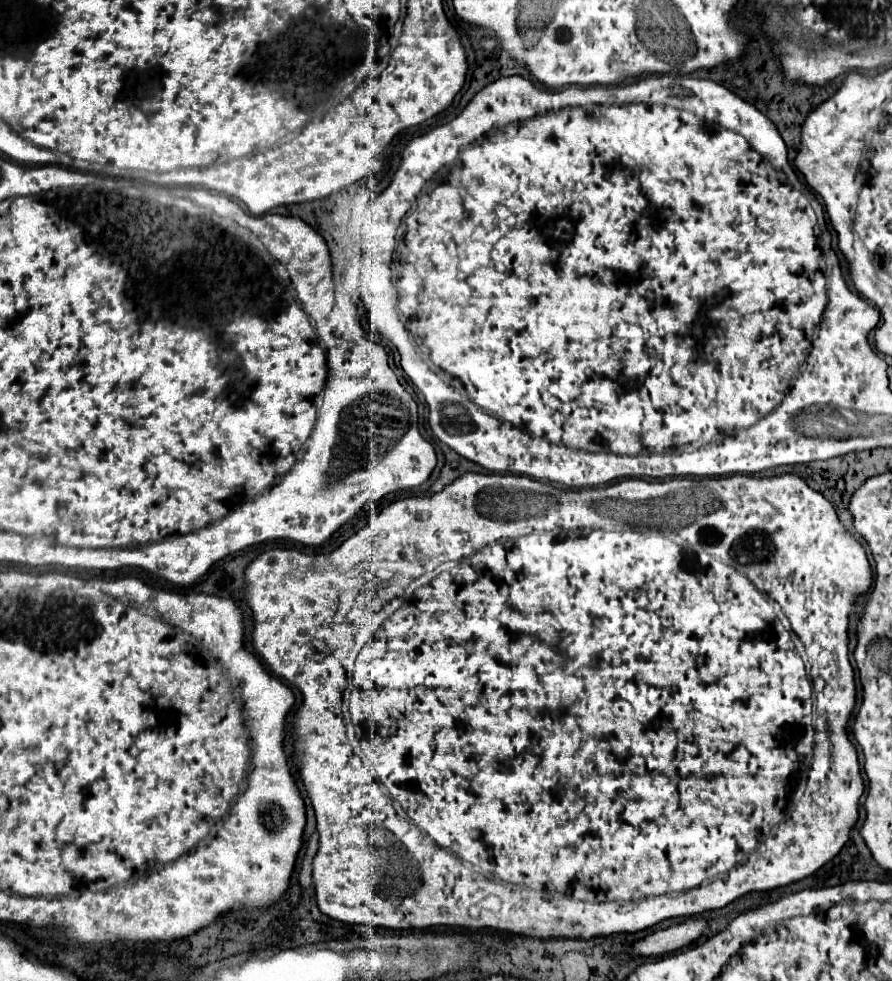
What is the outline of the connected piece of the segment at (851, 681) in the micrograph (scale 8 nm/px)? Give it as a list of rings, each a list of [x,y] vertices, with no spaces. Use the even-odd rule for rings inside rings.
[[[463,474],[463,476],[459,476],[459,478],[457,478],[457,480],[455,480],[455,482],[453,482],[453,484],[449,484],[449,486],[447,486],[447,488],[445,488],[445,490],[441,490],[441,492],[437,492],[437,494],[433,494],[433,496],[425,496],[425,498],[403,498],[403,500],[395,500],[395,502],[391,502],[391,504],[389,504],[389,506],[385,506],[385,510],[381,510],[381,512],[379,512],[379,514],[377,514],[377,516],[373,516],[373,518],[371,518],[371,522],[369,522],[369,524],[367,524],[367,526],[365,526],[365,528],[361,528],[361,530],[359,530],[359,532],[357,532],[357,534],[353,534],[353,536],[351,536],[351,538],[349,538],[349,540],[345,540],[345,542],[343,542],[343,544],[341,544],[341,546],[339,546],[339,548],[337,548],[337,550],[333,550],[333,552],[331,552],[331,553],[328,553],[328,554],[307,554],[307,552],[299,552],[299,550],[281,550],[281,548],[273,548],[273,550],[267,550],[267,552],[263,552],[263,554],[259,554],[259,556],[257,556],[257,558],[255,558],[255,560],[253,560],[253,562],[251,562],[251,564],[249,564],[249,566],[247,566],[247,568],[245,568],[245,600],[247,600],[247,606],[249,606],[249,608],[251,608],[251,614],[253,614],[253,632],[251,632],[251,644],[253,644],[253,648],[255,648],[255,652],[257,652],[257,654],[259,654],[259,658],[261,658],[261,660],[263,660],[263,662],[265,662],[265,664],[269,664],[269,668],[271,668],[271,672],[273,672],[273,674],[275,674],[275,676],[277,676],[277,678],[281,678],[281,680],[285,680],[285,682],[287,682],[287,684],[293,684],[293,686],[295,686],[295,688],[297,688],[297,690],[299,690],[299,692],[301,692],[301,694],[303,694],[303,704],[301,704],[301,706],[299,706],[299,708],[298,708],[298,709],[297,709],[297,712],[295,712],[295,720],[293,720],[293,724],[292,724],[292,726],[293,726],[293,754],[292,754],[292,759],[294,759],[294,760],[295,760],[295,761],[293,761],[293,762],[294,762],[294,765],[295,765],[295,766],[296,766],[296,768],[297,768],[297,770],[298,770],[298,771],[299,771],[299,777],[300,777],[300,779],[301,779],[301,782],[303,782],[303,784],[304,784],[304,786],[305,786],[305,788],[306,788],[306,791],[307,791],[307,794],[309,794],[309,798],[311,798],[311,804],[312,804],[312,807],[313,807],[313,809],[314,809],[314,812],[315,812],[315,818],[316,818],[316,828],[317,828],[317,832],[319,832],[319,850],[317,850],[317,854],[315,854],[315,858],[313,858],[313,886],[315,886],[315,898],[317,898],[317,906],[319,906],[319,910],[321,910],[321,912],[323,912],[323,914],[327,914],[327,916],[331,916],[331,918],[335,918],[335,920],[339,920],[339,922],[349,922],[349,924],[371,924],[371,926],[383,926],[383,928],[393,928],[393,930],[409,930],[409,928],[429,928],[429,926],[461,926],[461,928],[471,928],[471,930],[479,930],[479,928],[495,928],[495,930],[505,930],[505,932],[513,932],[513,934],[525,934],[525,936],[533,936],[533,938],[545,938],[545,940],[547,940],[547,938],[557,938],[557,936],[563,936],[563,938],[593,938],[593,936],[607,936],[607,934],[617,934],[617,932],[641,932],[641,930],[645,930],[645,928],[651,928],[651,926],[655,926],[655,924],[659,924],[659,922],[663,922],[663,920],[667,920],[667,918],[677,918],[677,916],[695,916],[695,914],[701,914],[701,912],[705,912],[705,910],[719,910],[719,908],[723,908],[723,906],[727,906],[727,904],[729,904],[729,902],[733,902],[733,900],[735,900],[735,898],[739,898],[739,896],[743,896],[743,894],[747,894],[747,892],[753,892],[753,890],[773,890],[773,888],[779,888],[779,886],[787,886],[787,884],[791,884],[791,882],[797,882],[797,880],[803,880],[803,878],[807,878],[807,876],[811,876],[811,874],[813,874],[813,872],[817,872],[817,870],[819,870],[819,868],[821,868],[821,866],[823,866],[823,864],[827,864],[827,862],[829,862],[829,860],[831,860],[831,858],[835,858],[835,856],[837,856],[837,854],[839,854],[839,852],[841,852],[841,848],[843,848],[843,846],[845,846],[845,842],[847,842],[847,840],[849,840],[849,832],[851,832],[851,828],[853,828],[853,826],[855,826],[855,824],[857,824],[857,818],[859,818],[859,798],[861,798],[861,794],[863,794],[863,790],[865,790],[865,786],[863,786],[863,778],[861,778],[861,770],[859,770],[859,760],[857,760],[857,750],[855,750],[855,746],[853,746],[853,742],[851,742],[851,740],[849,740],[849,734],[847,734],[847,722],[849,722],[849,716],[851,716],[851,712],[853,712],[853,708],[855,708],[855,700],[857,700],[857,696],[855,696],[855,674],[853,674],[853,666],[851,666],[851,662],[849,662],[849,654],[847,654],[847,644],[849,644],[849,636],[847,636],[847,626],[849,626],[849,614],[851,614],[851,610],[853,610],[853,604],[855,604],[855,600],[857,600],[857,598],[859,598],[859,596],[861,596],[861,594],[865,594],[865,592],[867,592],[867,590],[869,590],[869,582],[871,582],[871,578],[873,578],[873,576],[871,576],[871,566],[869,566],[869,560],[867,560],[867,554],[865,554],[865,550],[863,550],[863,546],[861,546],[861,544],[859,544],[859,540],[857,540],[857,538],[855,538],[855,536],[853,536],[853,534],[849,534],[849,532],[847,532],[847,530],[845,530],[845,526],[843,526],[843,524],[841,524],[841,522],[839,522],[839,518],[837,518],[837,514],[835,514],[835,508],[833,508],[833,506],[831,506],[831,502],[829,502],[829,500],[825,500],[825,496],[823,496],[823,494],[819,494],[819,492],[815,492],[815,490],[813,490],[813,488],[809,488],[809,486],[807,486],[807,482],[805,482],[805,480],[801,480],[801,478],[799,478],[799,476],[795,476],[795,474],[783,474],[783,476],[773,476],[773,478],[753,478],[753,476],[727,476],[727,478],[717,478],[717,484],[721,484],[721,510],[717,510],[717,512],[713,512],[713,508],[709,508],[709,500],[711,500],[711,498],[713,498],[713,500],[719,500],[719,494],[717,494],[717,492],[719,492],[719,490],[715,490],[715,488],[717,488],[717,486],[709,486],[709,478],[701,478],[701,480],[695,480],[695,478],[673,478],[673,480],[671,480],[671,478],[669,478],[669,480],[663,480],[663,482],[649,482],[649,480],[637,480],[637,478],[631,478],[631,480],[623,480],[623,482],[617,482],[617,484],[609,484],[609,486],[601,486],[601,488],[583,488],[583,490],[561,490],[561,488],[555,488],[555,486],[551,486],[551,484],[543,484],[543,482],[537,482],[537,480],[531,480],[531,478],[527,478],[527,476],[513,476],[513,474]],[[671,534],[675,534],[675,536],[677,536],[677,538],[679,538],[679,540],[681,540],[681,542],[687,542],[687,544],[689,544],[689,546],[691,546],[691,548],[701,548],[701,552],[693,552],[693,550],[689,550],[689,552],[687,552],[687,550],[683,550],[683,548],[681,548],[681,546],[679,546],[679,544],[677,544],[677,542],[673,542],[673,540],[669,540],[669,538],[667,538],[667,536],[671,536]],[[733,568],[745,568],[745,576],[743,576],[743,574],[733,574]],[[747,576],[749,576],[749,580],[753,580],[753,584],[755,584],[755,580],[759,580],[759,584],[757,584],[757,588],[761,588],[761,592],[765,592],[765,596],[763,596],[763,594],[761,594],[761,592],[759,592],[759,590],[757,590],[757,588],[755,588],[755,586],[751,586],[751,582],[749,582],[749,580],[747,580]],[[767,596],[773,596],[773,600],[777,600],[777,604],[779,604],[779,606],[781,606],[781,610],[783,610],[783,614],[785,614],[785,616],[789,616],[789,624],[791,624],[791,628],[793,628],[793,632],[795,632],[795,634],[797,634],[797,636],[799,636],[799,640],[800,640],[800,641],[801,641],[801,642],[802,642],[802,643],[803,643],[803,646],[804,646],[804,647],[805,647],[805,652],[807,652],[807,660],[804,660],[804,661],[803,661],[803,662],[804,662],[804,664],[811,664],[811,672],[809,672],[809,676],[813,676],[813,696],[814,696],[814,700],[813,700],[813,704],[815,704],[815,706],[816,706],[816,719],[815,719],[815,725],[814,725],[814,729],[815,729],[815,735],[814,735],[814,749],[813,749],[813,759],[812,759],[812,762],[811,762],[811,766],[810,766],[810,768],[809,768],[809,744],[813,744],[813,716],[811,716],[811,708],[813,708],[813,704],[811,704],[811,686],[809,686],[809,678],[807,678],[807,676],[805,676],[805,666],[803,666],[803,662],[801,662],[801,660],[799,660],[799,654],[797,654],[797,650],[795,650],[795,644],[793,644],[793,640],[791,640],[791,636],[789,636],[789,632],[785,632],[785,628],[783,628],[783,626],[781,626],[781,622],[779,622],[779,616],[777,616],[777,612],[775,612],[775,606],[773,606],[773,602],[771,602],[771,600],[769,600],[769,598],[767,598]],[[807,768],[809,768],[809,778],[807,778],[807,788],[805,788],[805,794],[803,794],[803,798],[801,798],[801,800],[799,800],[799,804],[797,804],[797,806],[795,806],[795,808],[793,808],[793,812],[791,812],[791,814],[789,814],[789,818],[791,818],[791,824],[789,824],[789,818],[785,818],[785,812],[787,812],[787,806],[789,806],[789,808],[791,808],[791,794],[793,794],[793,782],[791,782],[791,780],[793,780],[793,772],[803,772],[803,770],[807,770]],[[381,828],[389,828],[389,830],[391,830],[391,832],[393,832],[393,834],[401,834],[401,836],[403,836],[403,840],[411,840],[411,850],[413,850],[413,852],[405,852],[405,850],[379,850],[379,836],[377,836],[377,834],[375,834],[375,832],[379,832],[379,830],[381,830]],[[353,840],[369,840],[369,842],[367,842],[367,844],[365,844],[365,850],[363,850],[363,848],[361,848],[361,850],[359,850],[359,844],[357,844],[357,842],[353,842]],[[563,894],[565,894],[565,896],[567,896],[567,898],[571,898],[571,900],[587,900],[587,902],[593,902],[593,904],[589,904],[589,906],[587,906],[587,904],[563,904]]]

